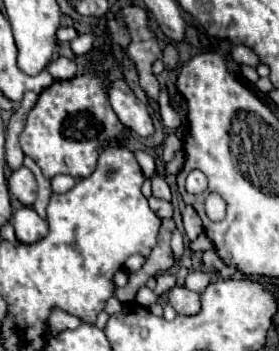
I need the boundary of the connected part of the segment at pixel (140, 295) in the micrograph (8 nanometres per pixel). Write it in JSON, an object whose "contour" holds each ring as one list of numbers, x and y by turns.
{"contour":[[141,287,141,289,137,291,137,295,135,295,135,301,137,301,139,305,143,305,143,307,149,307,149,305,157,303,159,299,153,295,153,291,151,291,151,289,147,289,147,287]]}

